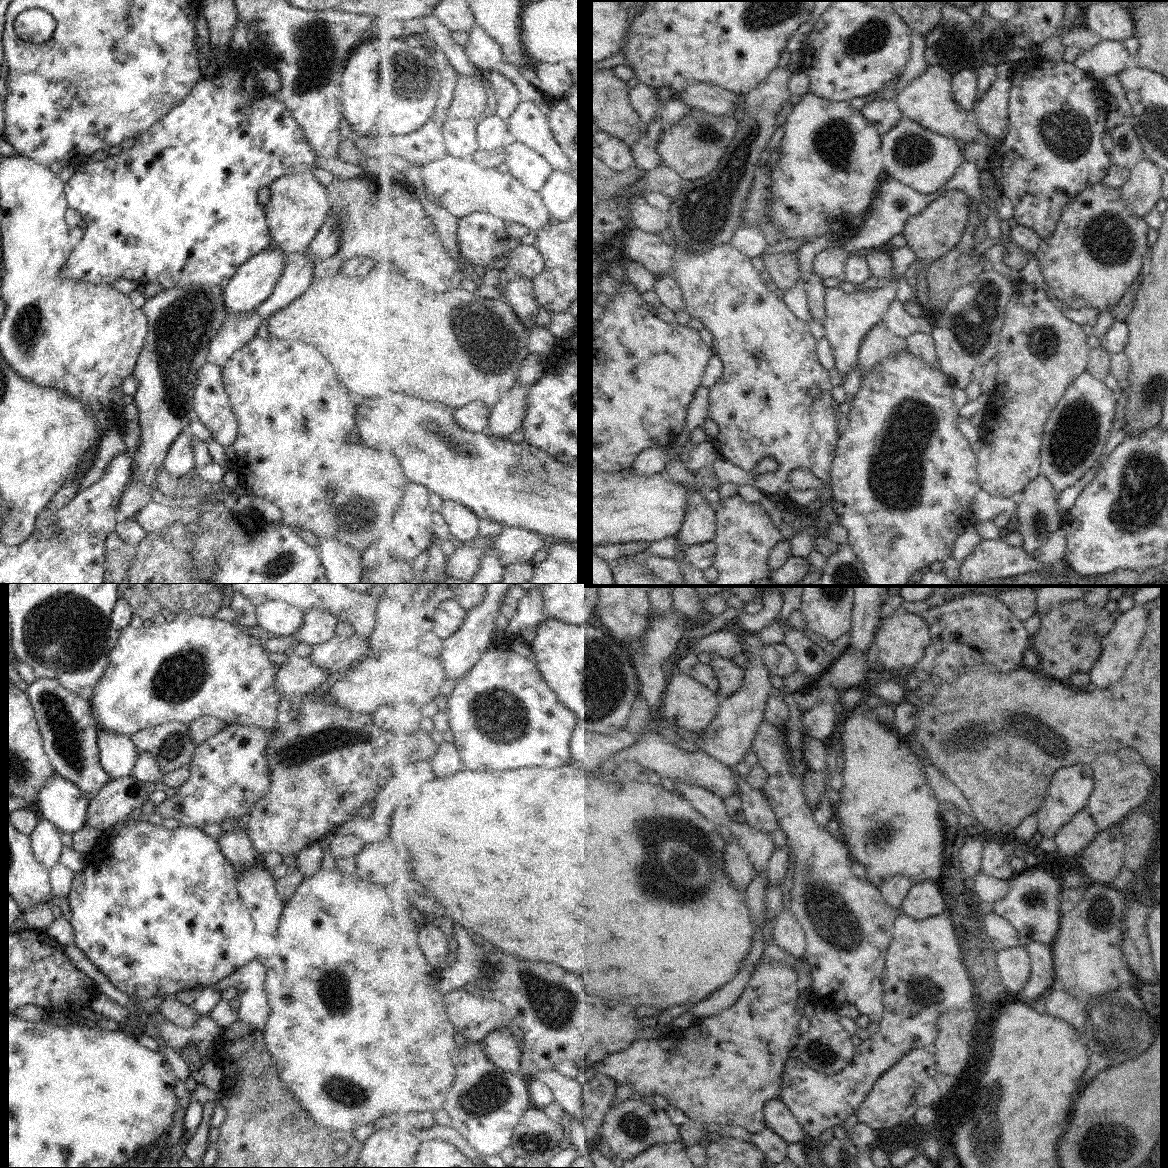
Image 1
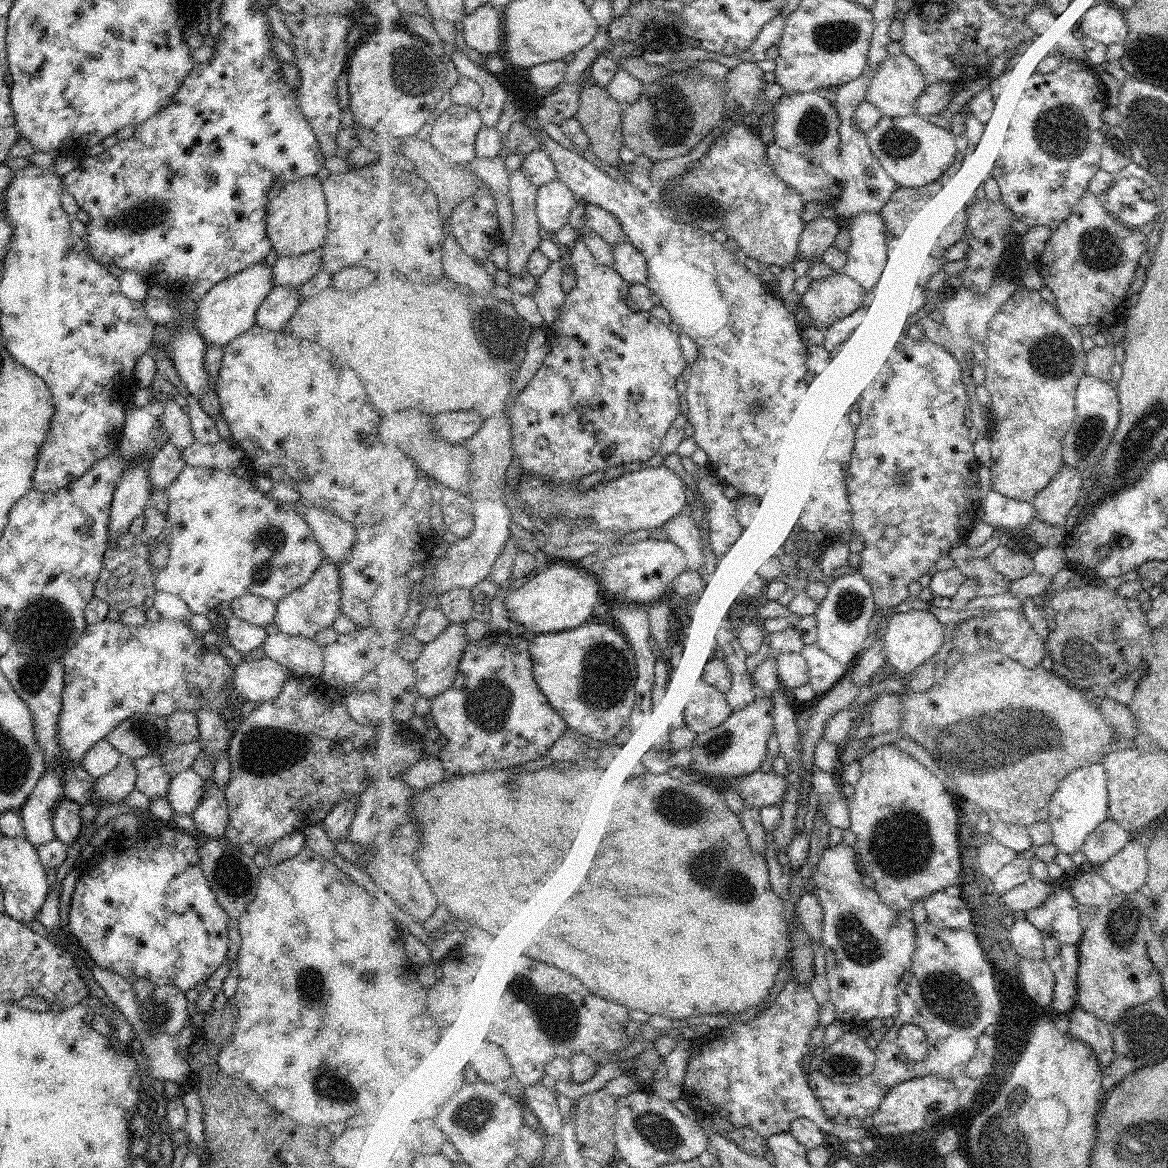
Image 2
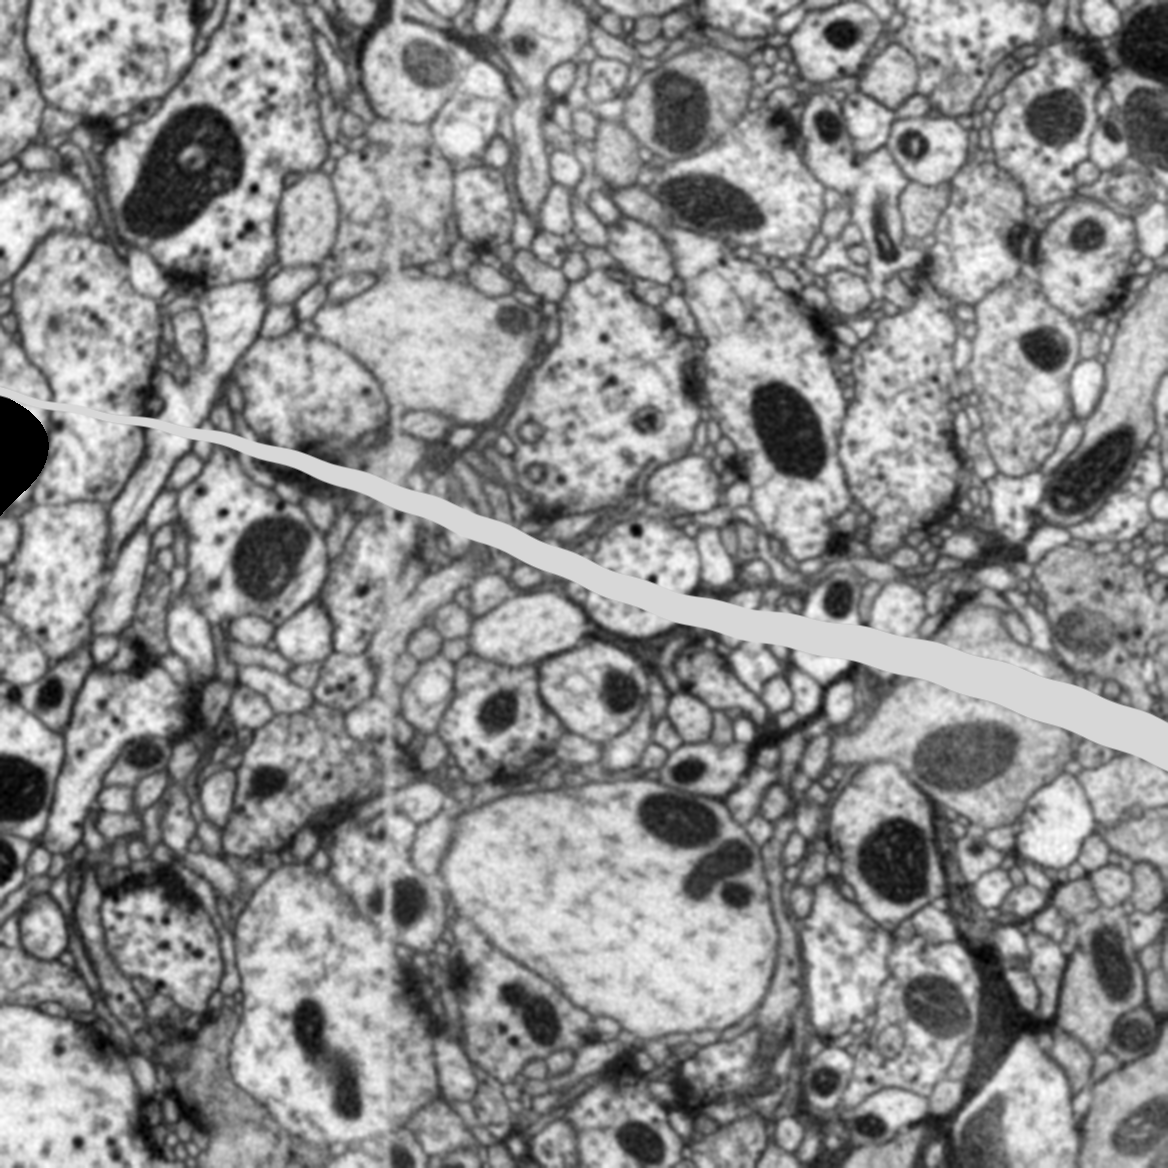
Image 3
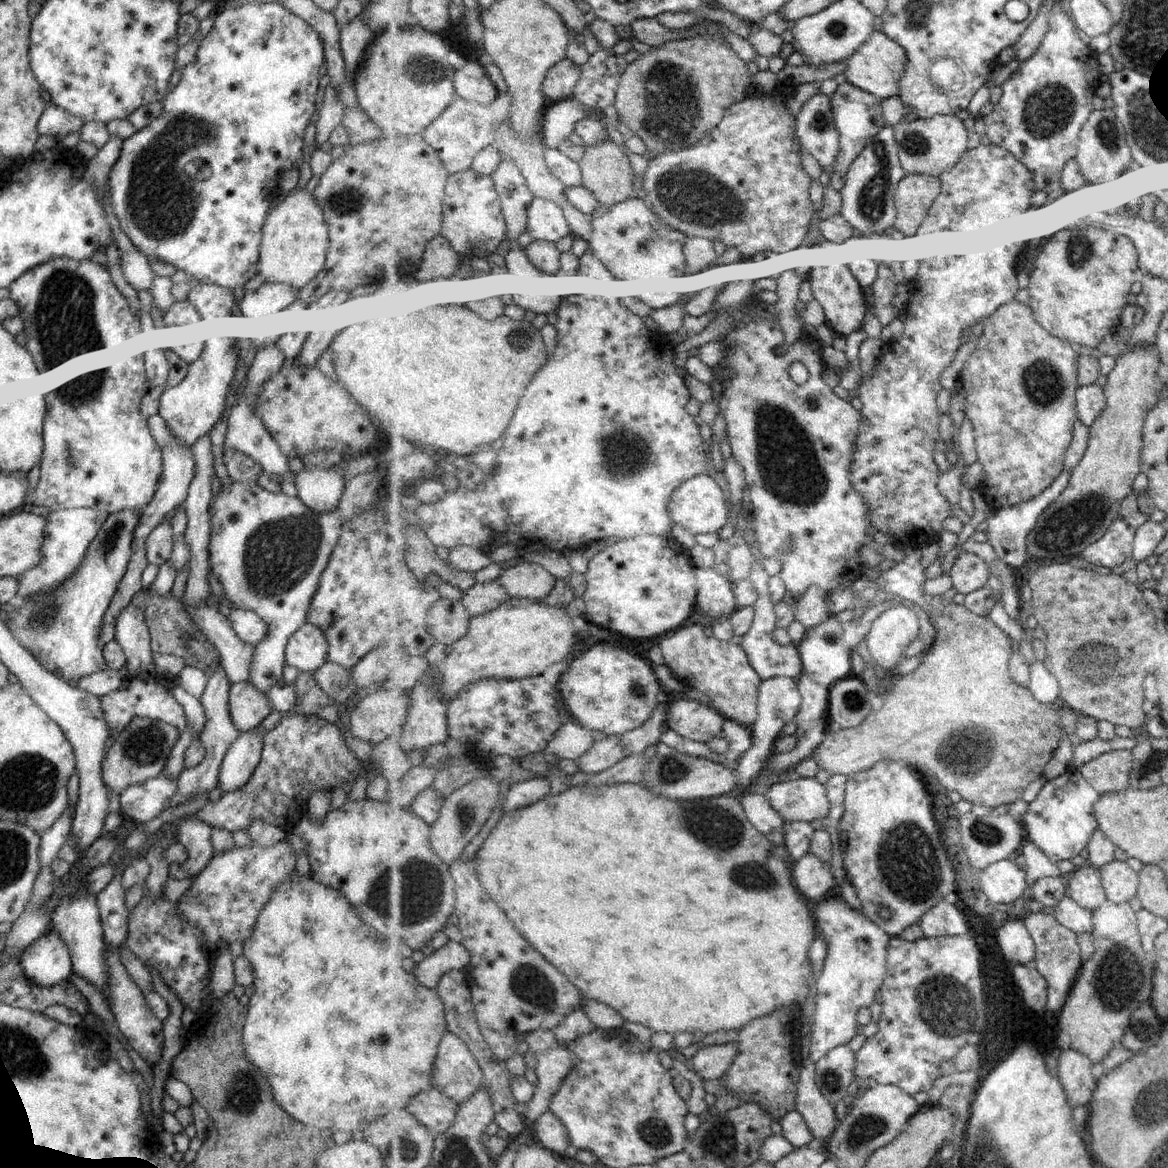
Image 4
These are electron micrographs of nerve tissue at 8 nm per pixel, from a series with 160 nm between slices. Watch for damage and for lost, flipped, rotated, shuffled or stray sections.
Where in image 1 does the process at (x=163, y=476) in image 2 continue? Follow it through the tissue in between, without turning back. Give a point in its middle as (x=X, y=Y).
(x=178, y=461)

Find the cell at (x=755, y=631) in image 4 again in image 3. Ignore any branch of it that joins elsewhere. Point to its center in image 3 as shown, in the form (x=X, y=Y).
(x=753, y=663)

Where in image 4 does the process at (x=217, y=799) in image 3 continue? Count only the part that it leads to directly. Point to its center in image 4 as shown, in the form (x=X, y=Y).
(x=242, y=757)

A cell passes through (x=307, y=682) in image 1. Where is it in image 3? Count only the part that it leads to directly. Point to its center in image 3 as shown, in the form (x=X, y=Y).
(x=248, y=709)

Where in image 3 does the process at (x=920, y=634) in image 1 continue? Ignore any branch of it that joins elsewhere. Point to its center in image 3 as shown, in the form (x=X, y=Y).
(x=900, y=609)

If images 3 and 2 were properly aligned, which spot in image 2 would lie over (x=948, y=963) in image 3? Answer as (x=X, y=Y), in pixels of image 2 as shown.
(x=966, y=958)

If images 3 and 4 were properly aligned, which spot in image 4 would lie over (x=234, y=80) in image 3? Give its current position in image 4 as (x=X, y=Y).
(x=227, y=93)

